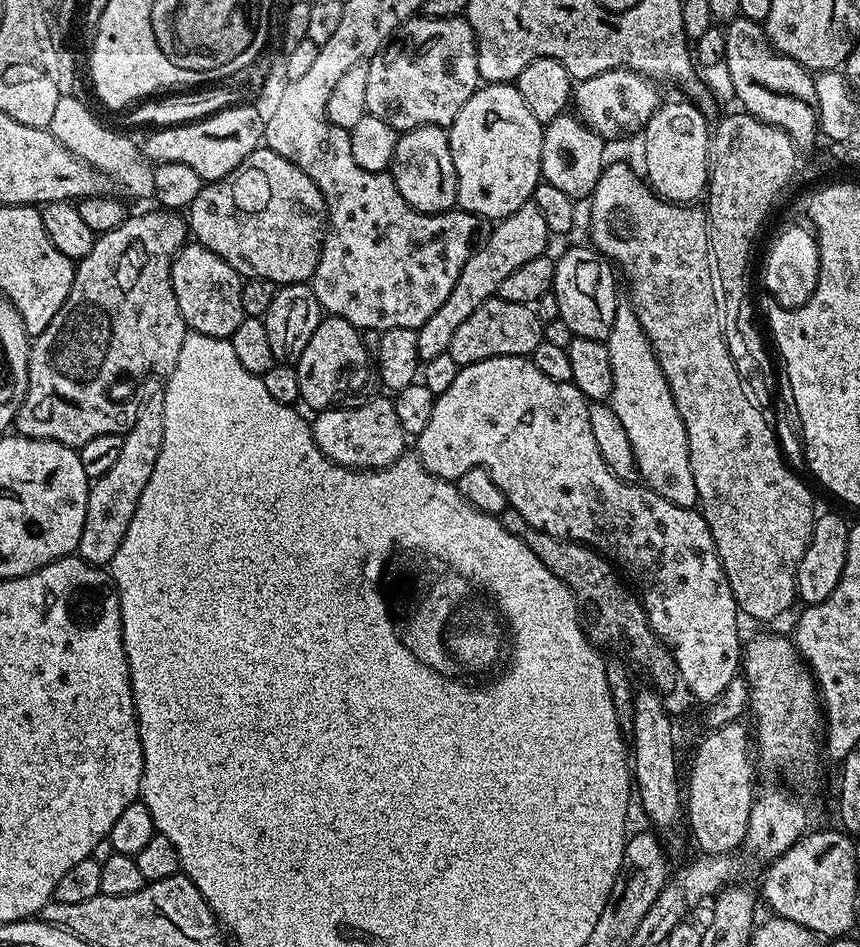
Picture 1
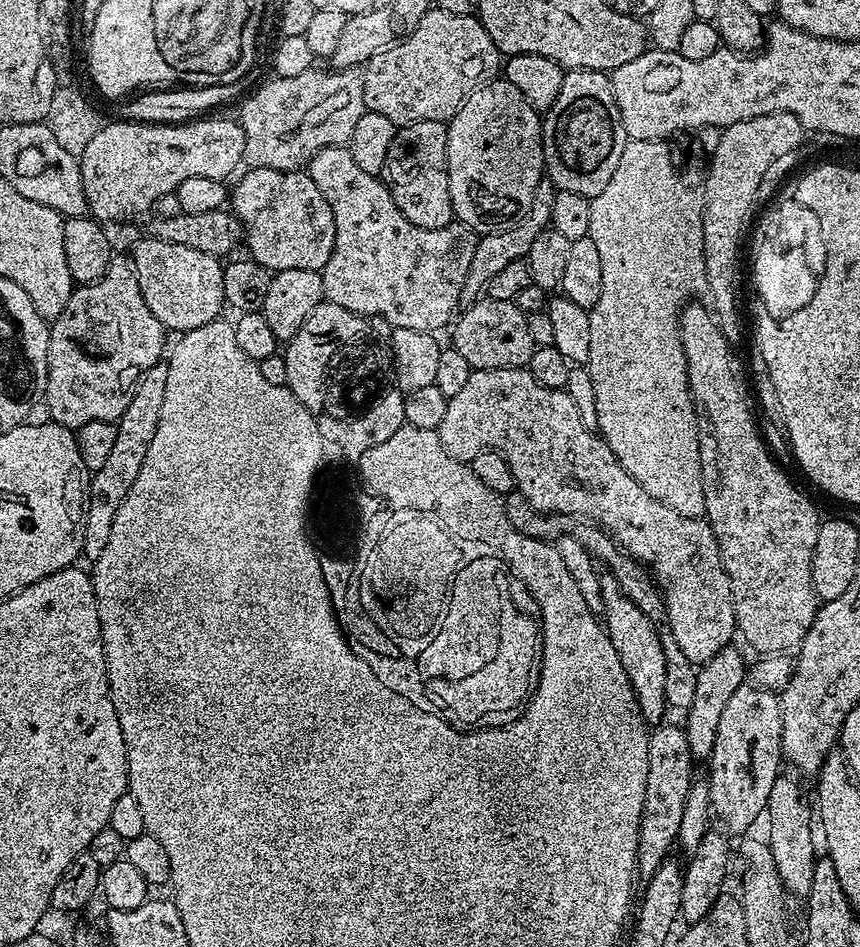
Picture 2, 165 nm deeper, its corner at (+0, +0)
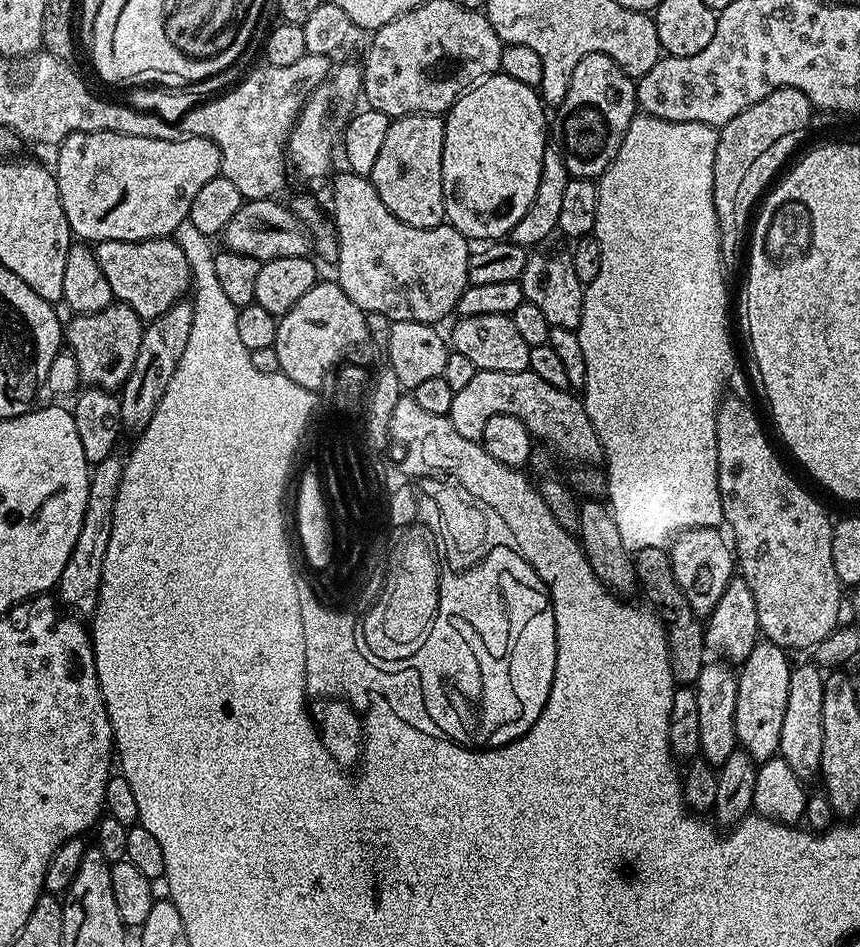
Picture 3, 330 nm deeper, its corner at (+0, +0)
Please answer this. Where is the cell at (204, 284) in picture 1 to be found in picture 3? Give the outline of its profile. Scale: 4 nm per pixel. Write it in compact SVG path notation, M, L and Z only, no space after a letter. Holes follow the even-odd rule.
M175 239L102 240L95 245L94 251L98 258L98 266L102 268L102 274L106 274L106 282L110 282L113 297L130 310L134 310L134 314L138 314L141 321L147 322L166 314L170 306L174 306L189 295L192 271L186 262L186 254L182 254L182 246L178 246Z

